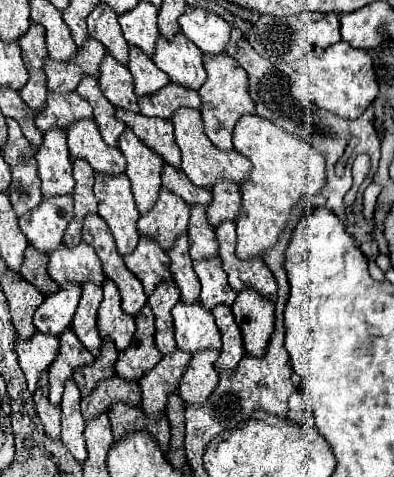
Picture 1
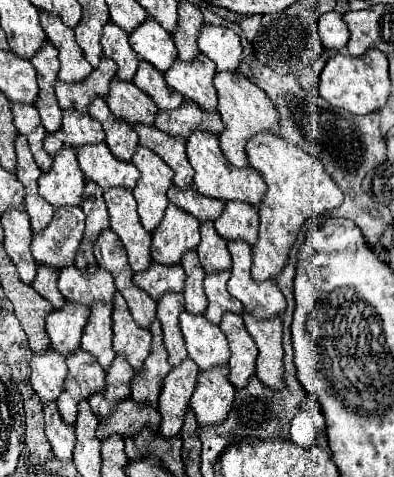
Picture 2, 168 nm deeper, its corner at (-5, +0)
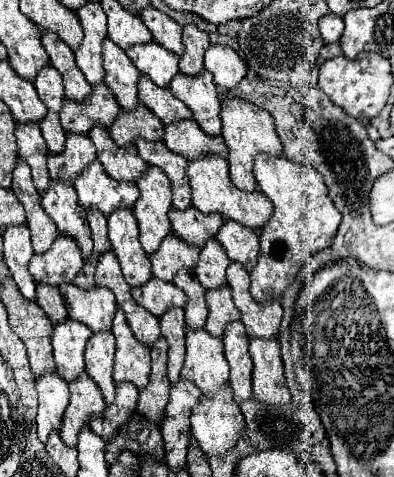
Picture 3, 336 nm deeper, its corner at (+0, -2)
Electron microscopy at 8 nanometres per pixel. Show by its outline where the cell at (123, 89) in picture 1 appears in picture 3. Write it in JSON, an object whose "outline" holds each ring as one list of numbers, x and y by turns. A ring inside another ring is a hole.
{"outline":[[139,104,137,110,133,112,121,110,109,134,117,142,117,146,127,148,127,146,133,146,139,138,163,140,165,126,161,124,161,120,157,120,157,116,153,116,153,112,149,112,145,106]]}

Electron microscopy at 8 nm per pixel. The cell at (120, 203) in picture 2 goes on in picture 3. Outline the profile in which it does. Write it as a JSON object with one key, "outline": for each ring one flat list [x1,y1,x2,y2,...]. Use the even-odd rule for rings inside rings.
{"outline":[[123,208,107,216,109,222,109,240,113,252,121,264,125,282,135,288,143,286,151,278,151,262,139,244,139,228,131,210]]}

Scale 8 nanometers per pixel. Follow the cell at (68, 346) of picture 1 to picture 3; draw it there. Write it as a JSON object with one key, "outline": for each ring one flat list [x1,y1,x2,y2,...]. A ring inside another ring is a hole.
{"outline":[[87,374,69,384,69,390,71,402,69,408,65,410,59,436,67,446,77,446,77,436,81,428,87,426,91,418,101,416,105,412,105,400,97,384,93,384,93,380,89,380]]}

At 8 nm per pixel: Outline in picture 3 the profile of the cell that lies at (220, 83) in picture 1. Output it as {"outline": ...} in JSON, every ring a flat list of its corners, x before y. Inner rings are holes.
{"outline":[[225,98,221,100,221,122,223,122,223,140,229,148,229,168,231,168,231,180,239,190,255,192,257,182,253,176,253,158,257,154,269,154,269,156,283,156,281,140,275,132,273,118,263,108,257,108,255,104,249,104,247,100,233,100]]}

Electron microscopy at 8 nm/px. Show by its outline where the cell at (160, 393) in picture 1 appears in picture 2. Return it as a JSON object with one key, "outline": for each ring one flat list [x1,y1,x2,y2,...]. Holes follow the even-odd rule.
{"outline":[[184,358,180,366,174,366,170,374,164,378,162,392,158,398,158,410,162,414,160,422,160,434,166,438,178,436,182,428,182,418,186,414,190,396,196,386,196,376,200,368,194,360]]}

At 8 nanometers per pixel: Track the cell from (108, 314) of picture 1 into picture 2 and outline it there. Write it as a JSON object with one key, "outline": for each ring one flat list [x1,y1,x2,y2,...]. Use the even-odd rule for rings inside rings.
{"outline":[[118,292,114,294,112,306,114,306,114,312,112,312,114,352,122,354,134,370,140,370,140,366,150,350,152,334,148,328,142,328,132,320,122,294,118,294]]}

